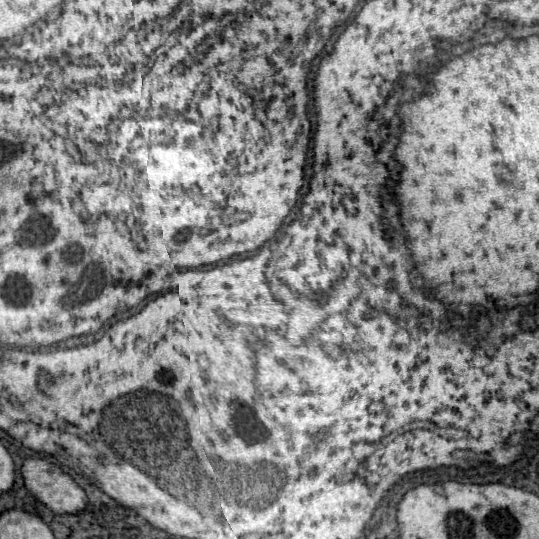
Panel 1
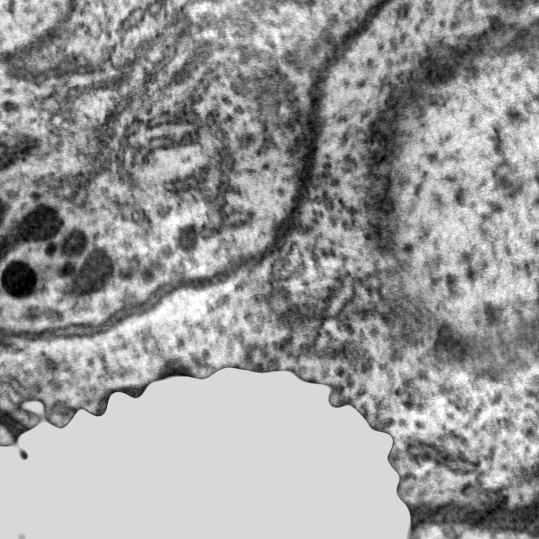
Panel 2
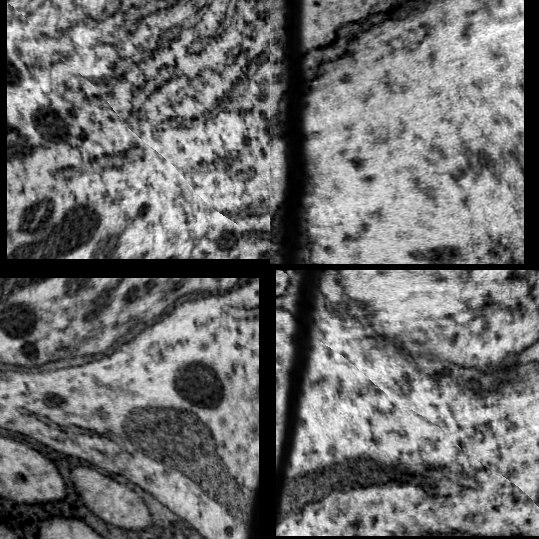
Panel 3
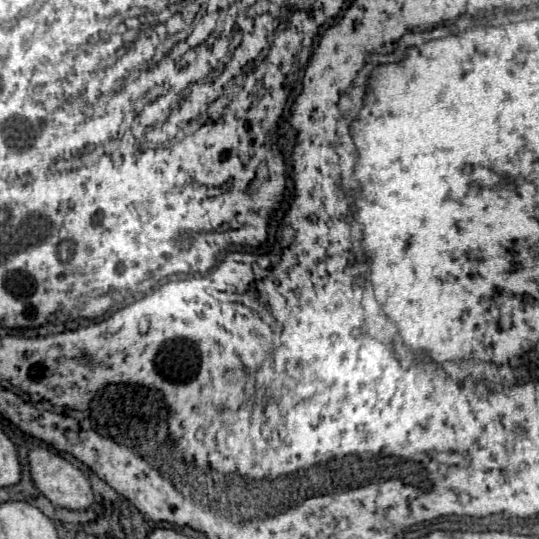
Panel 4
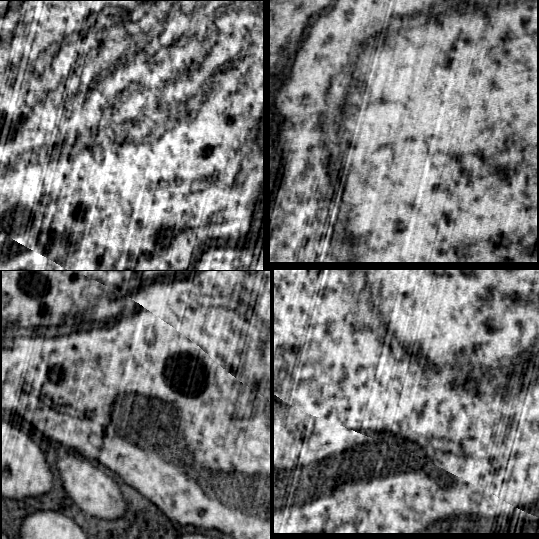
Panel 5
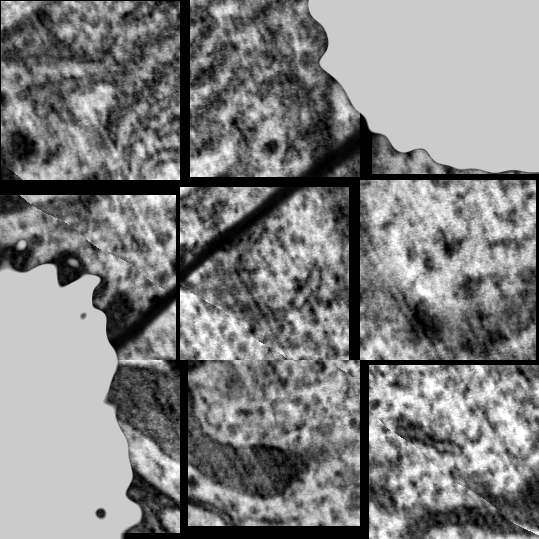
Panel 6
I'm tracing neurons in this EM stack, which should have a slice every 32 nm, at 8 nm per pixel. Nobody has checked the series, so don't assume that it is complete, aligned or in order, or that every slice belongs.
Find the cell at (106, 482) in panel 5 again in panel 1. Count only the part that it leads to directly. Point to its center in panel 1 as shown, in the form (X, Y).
(52, 486)

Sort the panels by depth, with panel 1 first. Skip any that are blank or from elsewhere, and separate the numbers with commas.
1, 2, 6, 3, 4, 5

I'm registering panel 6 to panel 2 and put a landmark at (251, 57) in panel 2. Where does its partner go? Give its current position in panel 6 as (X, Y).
(275, 62)

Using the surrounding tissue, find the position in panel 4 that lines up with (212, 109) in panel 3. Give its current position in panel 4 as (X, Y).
(195, 126)

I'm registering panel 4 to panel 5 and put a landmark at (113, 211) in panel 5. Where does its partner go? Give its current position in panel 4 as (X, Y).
(130, 217)

